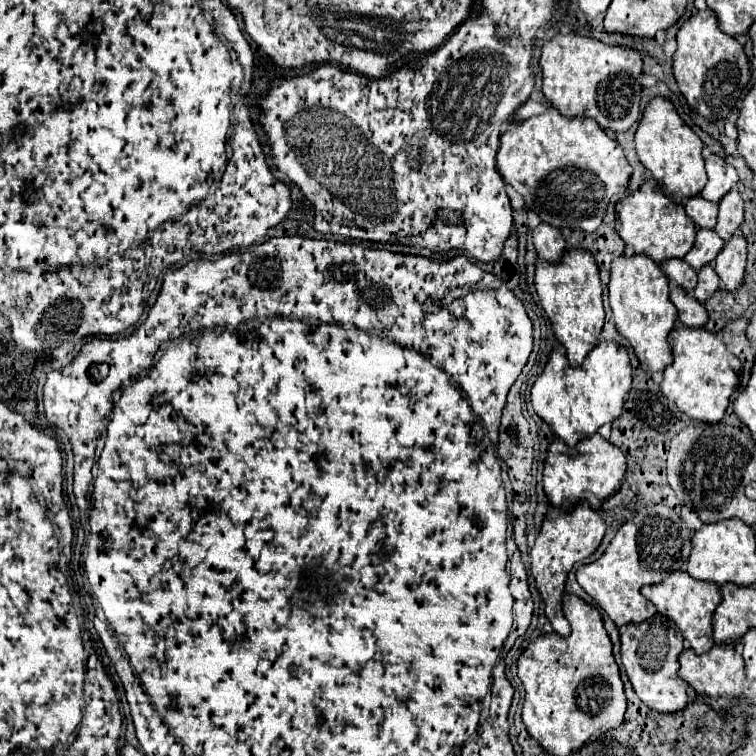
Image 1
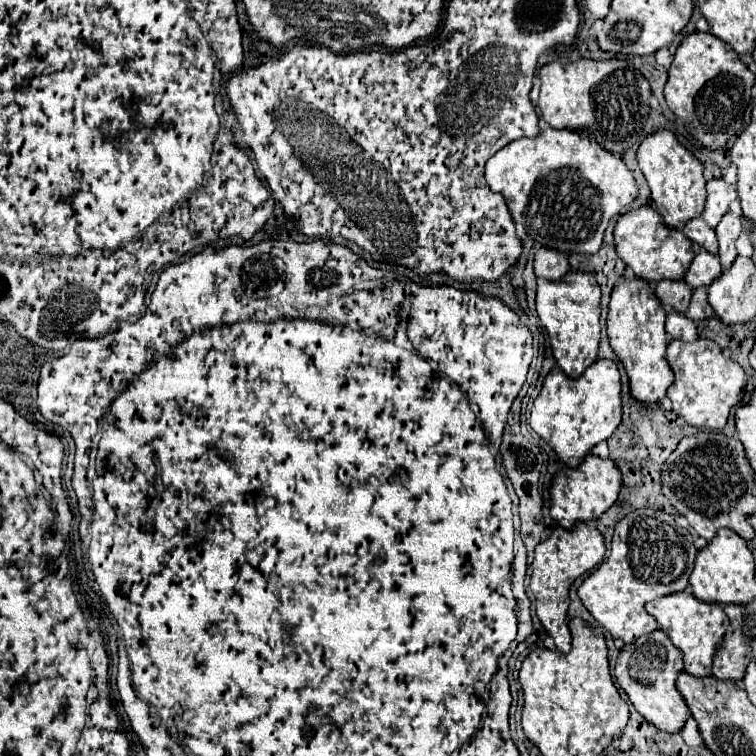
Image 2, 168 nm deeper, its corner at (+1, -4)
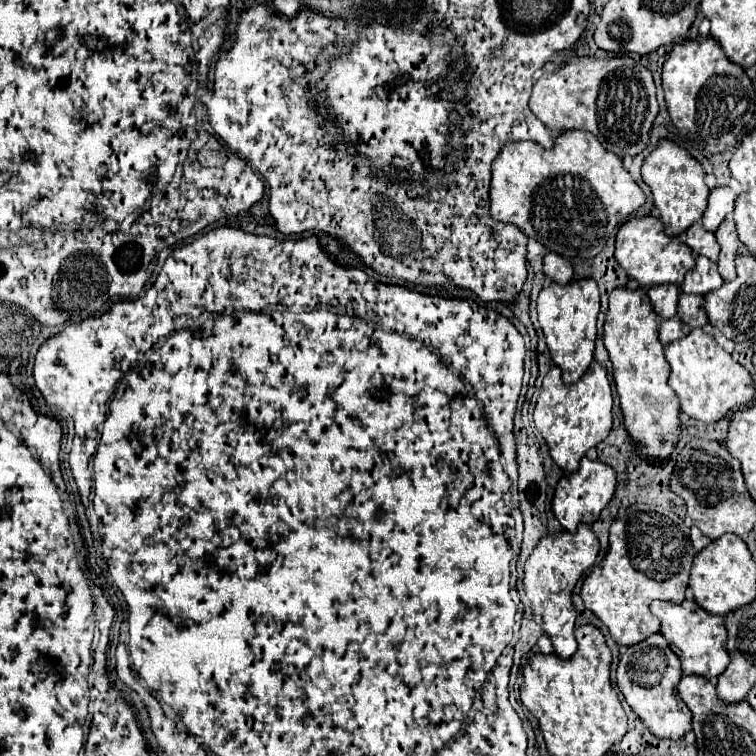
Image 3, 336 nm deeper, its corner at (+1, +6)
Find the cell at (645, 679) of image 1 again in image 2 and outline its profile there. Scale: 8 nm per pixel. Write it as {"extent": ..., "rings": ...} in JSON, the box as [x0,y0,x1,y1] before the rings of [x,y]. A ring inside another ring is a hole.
{"extent":[615,629,691,733],"rings":[[[655,629],[653,633],[643,635],[621,649],[615,665],[615,679],[619,687],[629,695],[629,701],[635,705],[635,709],[649,723],[653,723],[661,731],[677,733],[691,715],[687,703],[683,701],[683,695],[679,695],[679,691],[675,689],[675,679],[681,673],[681,669],[683,669],[681,651],[671,643],[671,639],[661,629]]]}

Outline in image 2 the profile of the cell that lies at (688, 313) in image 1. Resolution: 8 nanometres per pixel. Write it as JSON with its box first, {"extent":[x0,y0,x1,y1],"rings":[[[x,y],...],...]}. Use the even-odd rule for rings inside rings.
{"extent":[667,311,699,341],"rings":[[[677,311],[667,313],[667,333],[671,339],[681,339],[681,341],[699,339],[697,325],[687,315],[677,313]]]}

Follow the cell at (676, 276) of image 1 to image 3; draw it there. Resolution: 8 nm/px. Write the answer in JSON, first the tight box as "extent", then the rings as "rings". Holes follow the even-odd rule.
{"extent":[647,285,679,319],"rings":[[[659,285],[655,289],[647,291],[653,311],[661,319],[671,319],[677,313],[677,299],[679,299],[679,289],[675,285]]]}

